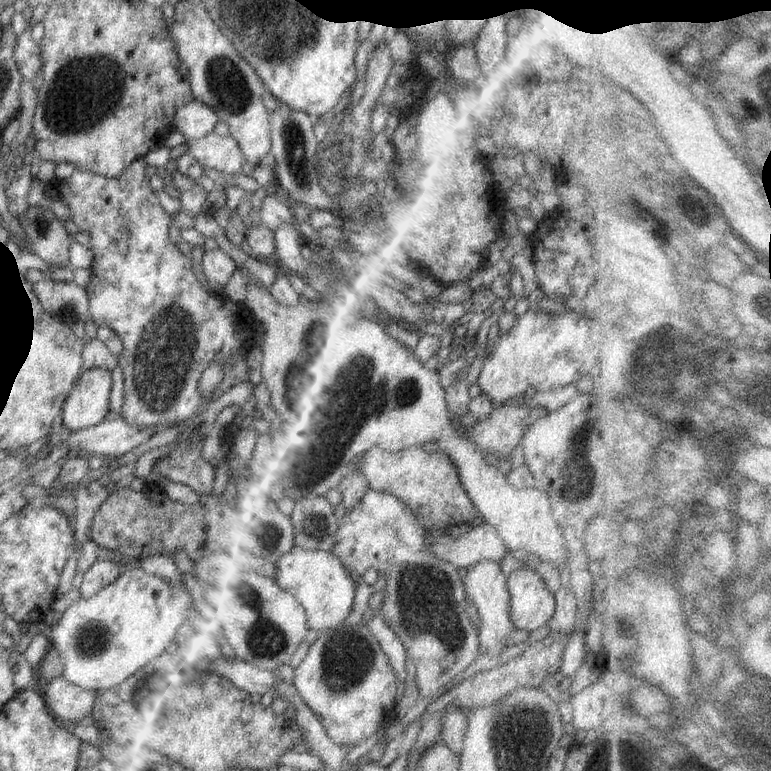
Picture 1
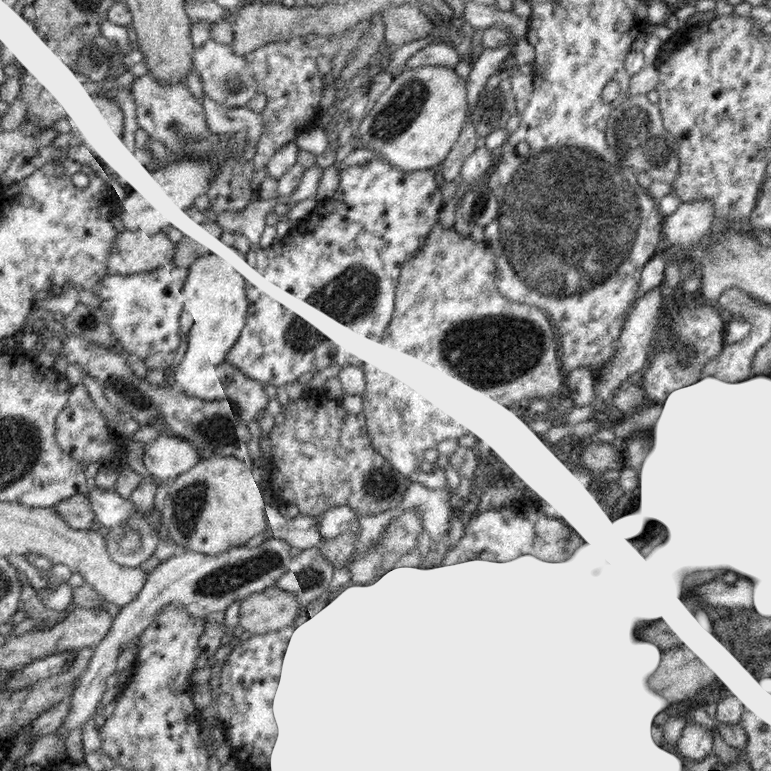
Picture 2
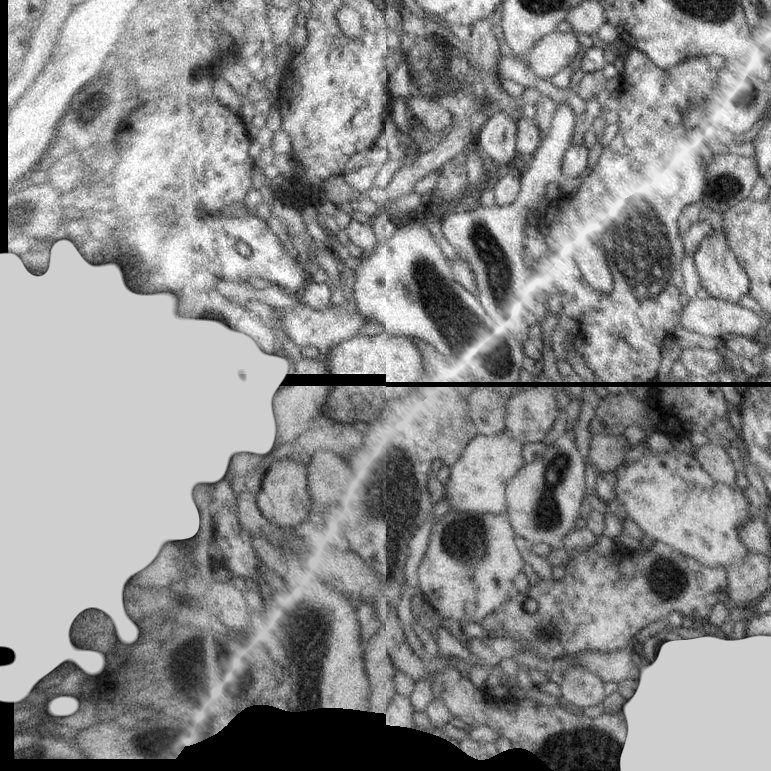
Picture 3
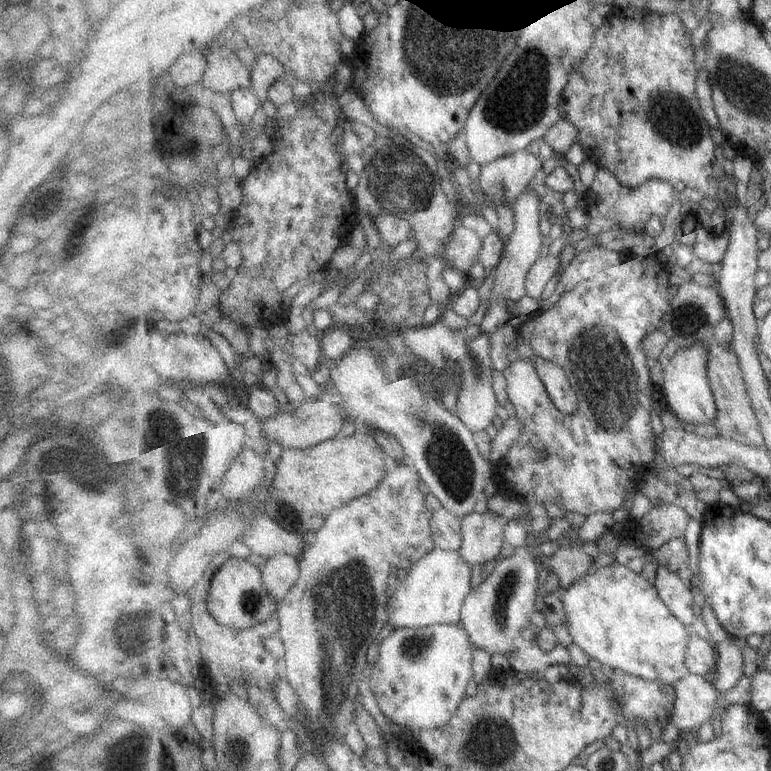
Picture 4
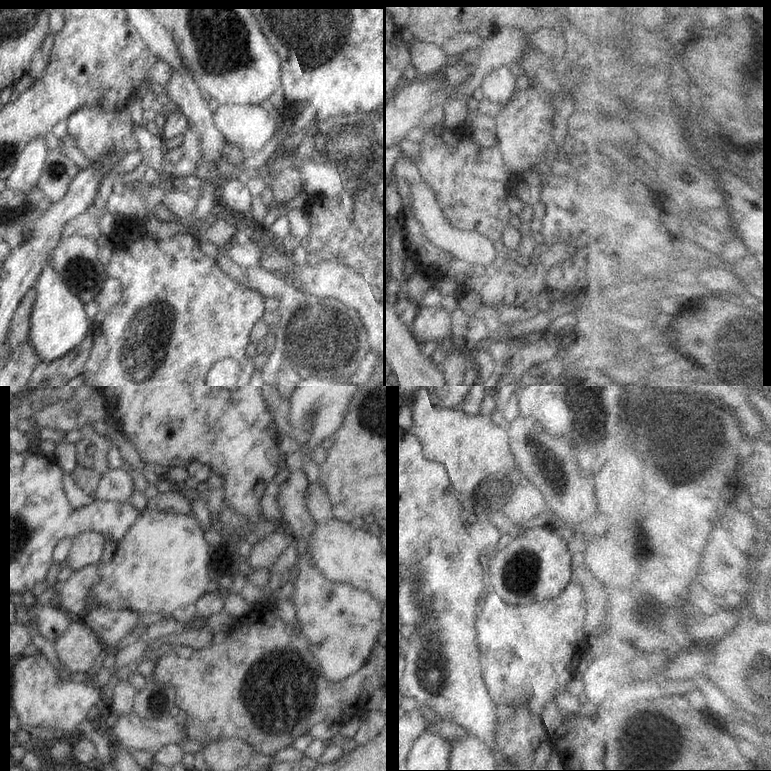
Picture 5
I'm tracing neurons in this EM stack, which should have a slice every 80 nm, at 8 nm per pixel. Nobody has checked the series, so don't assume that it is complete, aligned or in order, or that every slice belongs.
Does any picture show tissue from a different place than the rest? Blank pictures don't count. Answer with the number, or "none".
2

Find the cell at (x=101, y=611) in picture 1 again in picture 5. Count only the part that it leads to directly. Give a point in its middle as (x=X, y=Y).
(x=160, y=564)

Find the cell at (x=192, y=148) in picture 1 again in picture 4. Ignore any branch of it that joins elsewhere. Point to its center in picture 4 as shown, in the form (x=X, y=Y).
(x=509, y=177)

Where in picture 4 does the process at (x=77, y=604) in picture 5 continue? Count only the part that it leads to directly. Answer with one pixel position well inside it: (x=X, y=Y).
(x=701, y=658)

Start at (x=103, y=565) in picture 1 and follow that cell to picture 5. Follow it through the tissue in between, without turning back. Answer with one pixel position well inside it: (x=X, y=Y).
(x=86, y=548)

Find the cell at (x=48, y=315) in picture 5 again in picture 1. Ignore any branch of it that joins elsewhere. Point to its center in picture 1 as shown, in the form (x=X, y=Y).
(x=87, y=402)

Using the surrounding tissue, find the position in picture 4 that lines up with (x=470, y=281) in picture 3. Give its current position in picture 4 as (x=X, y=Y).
(x=448, y=387)

